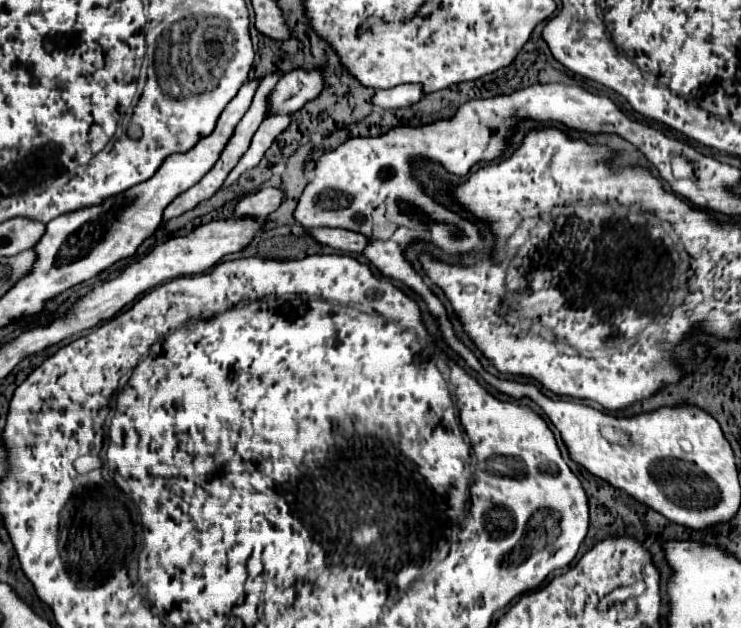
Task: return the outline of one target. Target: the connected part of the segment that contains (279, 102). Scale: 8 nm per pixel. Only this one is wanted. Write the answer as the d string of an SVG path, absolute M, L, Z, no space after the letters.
M292 70L292 72L284 74L278 80L278 86L274 86L274 94L270 94L270 110L266 116L270 116L270 114L294 114L306 102L316 98L322 92L322 86L324 86L324 78L322 78L320 70Z

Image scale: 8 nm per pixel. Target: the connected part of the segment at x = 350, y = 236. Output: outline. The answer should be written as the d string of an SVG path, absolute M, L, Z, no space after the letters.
M310 228L306 230L316 242L330 246L334 250L342 250L342 252L362 252L366 246L366 238L362 234L350 232L350 230L340 230L340 228Z

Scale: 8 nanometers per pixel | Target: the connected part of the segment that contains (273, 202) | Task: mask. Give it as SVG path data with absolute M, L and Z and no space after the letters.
M262 186L254 194L244 194L238 202L234 212L230 214L232 218L254 218L254 220L264 220L270 212L274 212L280 202L282 202L282 188L270 188Z

